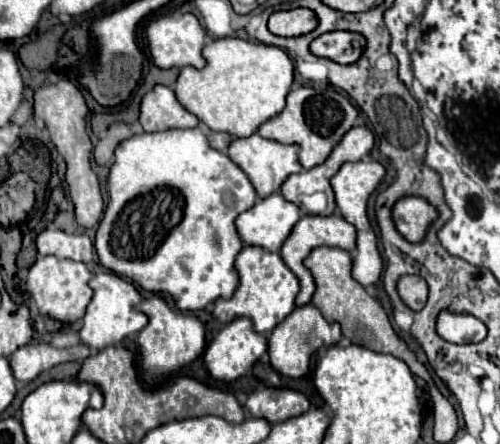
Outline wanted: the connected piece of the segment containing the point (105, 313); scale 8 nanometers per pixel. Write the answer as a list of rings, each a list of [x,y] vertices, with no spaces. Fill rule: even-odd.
[[[101,272],[101,274],[95,274],[89,280],[89,286],[93,288],[93,298],[87,306],[87,312],[85,312],[83,320],[81,320],[79,338],[93,352],[103,350],[105,346],[121,344],[127,336],[137,334],[147,324],[145,314],[135,310],[135,304],[141,300],[141,296],[129,280],[125,280],[125,278],[121,278],[113,272]]]

